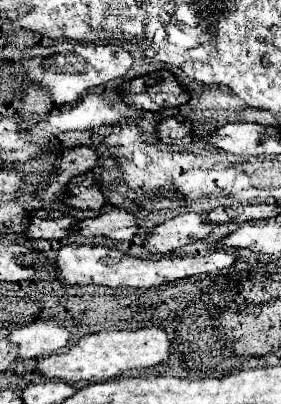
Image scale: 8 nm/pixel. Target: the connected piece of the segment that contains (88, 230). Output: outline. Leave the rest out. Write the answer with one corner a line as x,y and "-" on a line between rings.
111,209
107,213
101,213
95,219
83,219
77,223
77,227
71,231
73,235
81,237
109,237
113,241
131,241
137,233
137,219
135,215
127,213
125,209

